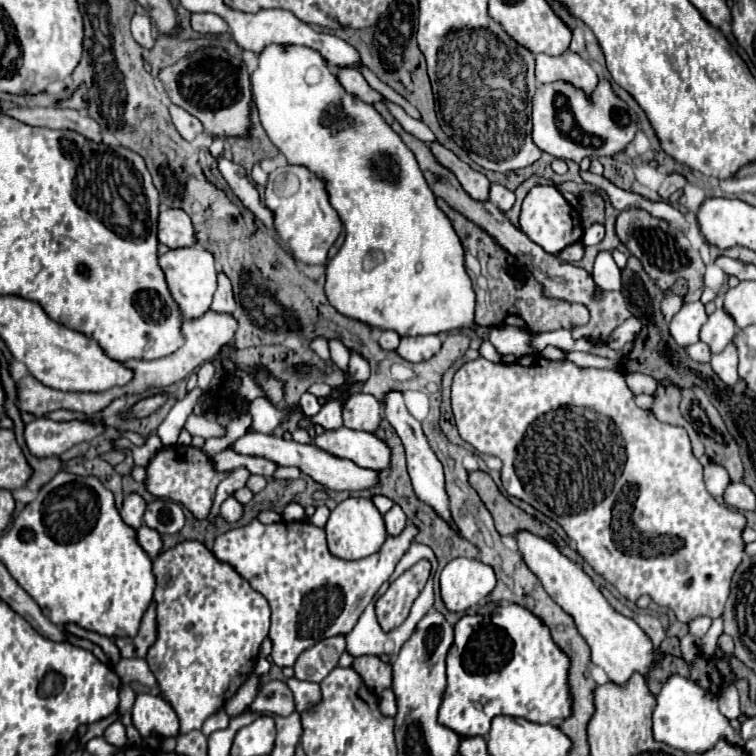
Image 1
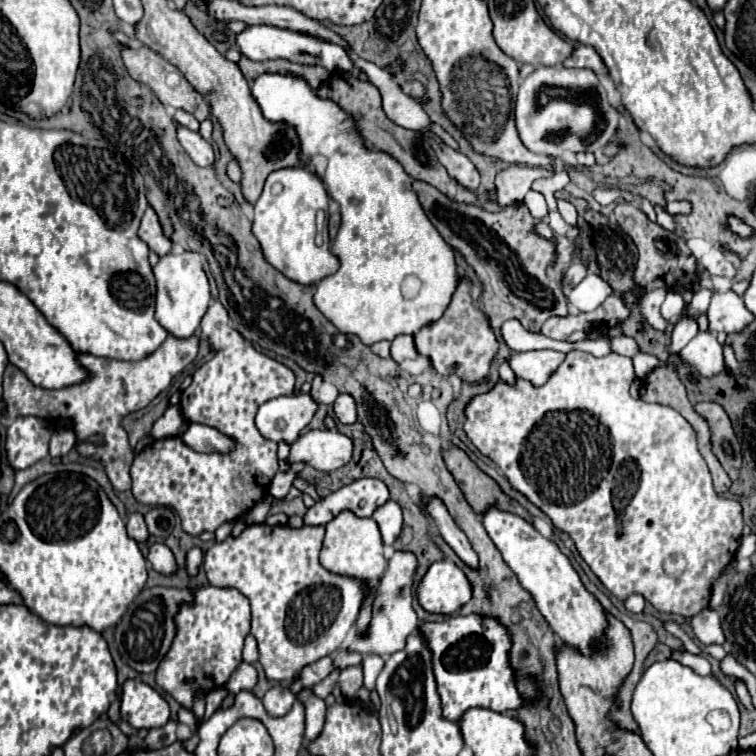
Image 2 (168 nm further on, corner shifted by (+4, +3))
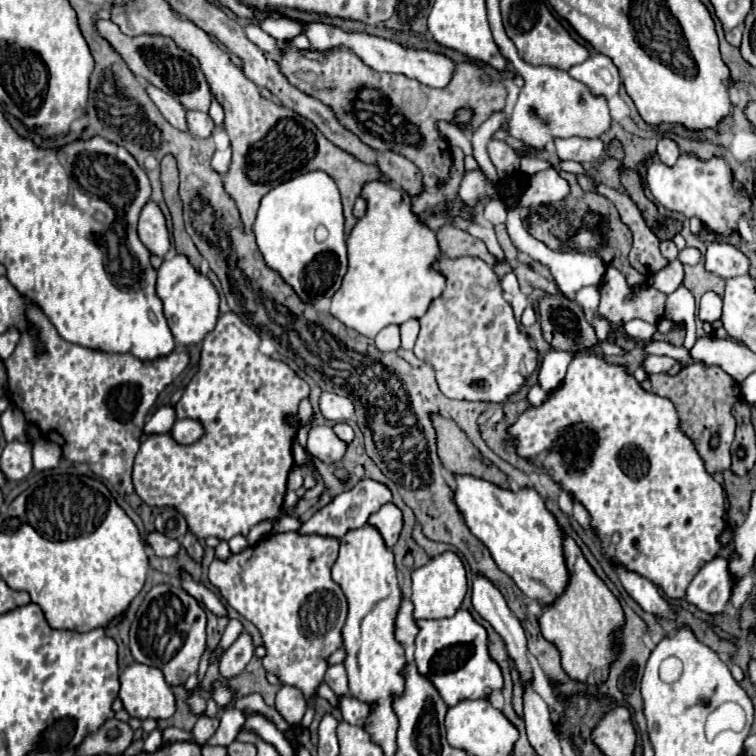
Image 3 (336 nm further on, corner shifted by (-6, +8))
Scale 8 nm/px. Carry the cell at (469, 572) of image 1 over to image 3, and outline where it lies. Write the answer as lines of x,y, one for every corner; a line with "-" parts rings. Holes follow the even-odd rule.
442,553
434,557
424,567
412,573
412,601
414,601
414,619
442,619
452,617
460,609
464,597
468,593
466,569
456,553

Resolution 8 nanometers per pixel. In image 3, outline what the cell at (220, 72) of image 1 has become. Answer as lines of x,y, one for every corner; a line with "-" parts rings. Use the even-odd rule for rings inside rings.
98,21
98,33
110,41
110,45
124,57
128,67
136,77
142,77
150,81
152,85
160,87
162,91
168,91
174,99
178,99
186,109
198,109
198,111
208,111
212,103
212,93
208,89
208,83
202,75
200,69
196,69
196,59
186,55
182,49
176,47
176,43
168,37
160,35
138,35
138,37
128,37
116,27
112,21

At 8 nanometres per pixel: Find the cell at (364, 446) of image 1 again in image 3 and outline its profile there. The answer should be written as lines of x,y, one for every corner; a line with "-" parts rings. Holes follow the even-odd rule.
314,425
308,433
306,447
308,447
312,457
316,457
316,459
320,459
322,463
328,463
328,465
340,461
344,457
346,449
348,449
348,445
328,425
324,425
324,427

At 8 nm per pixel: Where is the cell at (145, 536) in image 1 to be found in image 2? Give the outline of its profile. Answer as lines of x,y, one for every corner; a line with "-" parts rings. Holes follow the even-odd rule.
150,544
150,554
148,554
148,562
152,564
152,568
160,574
176,574
178,564
174,560
172,550
166,544

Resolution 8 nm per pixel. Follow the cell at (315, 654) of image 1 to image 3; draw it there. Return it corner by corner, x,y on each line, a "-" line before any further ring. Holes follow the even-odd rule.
338,663
338,665
330,665
326,675
324,675
324,683
340,697
350,697
348,695
348,679
346,679
346,671
344,671
344,665

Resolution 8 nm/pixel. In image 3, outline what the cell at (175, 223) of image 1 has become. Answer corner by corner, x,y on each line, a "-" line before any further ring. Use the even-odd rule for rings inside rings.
148,201
140,213
138,223
140,223
140,241
148,247
150,253
164,257
170,249
170,235
160,207

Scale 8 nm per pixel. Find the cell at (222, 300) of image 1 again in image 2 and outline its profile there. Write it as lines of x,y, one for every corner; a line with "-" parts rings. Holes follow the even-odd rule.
212,300
206,316
202,318
200,330
202,336
208,338
210,350
214,352
212,360
208,360
200,370
194,372
192,384
182,392
180,396
180,410
182,418
186,422
200,422
206,426
216,428
218,432
230,436
234,440
234,448
224,454
224,452
214,452
214,454
200,454
186,446
179,437
168,437
153,442
142,452
136,454
134,464
130,468
132,476
132,494
140,504
148,506
168,506
176,510
176,514
182,520
182,530
190,536
200,536
202,532
214,532
218,526
224,522
234,522
242,518
248,510
252,510
256,504
264,500
268,494
268,486
278,472
278,462
276,462
276,442
266,440
256,424
254,416
260,404
278,398
278,396
290,396
294,392
294,374
290,368
284,364
260,354
254,350
246,338
228,324
228,312
218,300

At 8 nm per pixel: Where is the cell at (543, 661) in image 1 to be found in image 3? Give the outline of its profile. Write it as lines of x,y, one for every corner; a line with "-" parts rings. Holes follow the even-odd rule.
466,609
450,619
420,619
416,623
420,633
416,637
416,665
418,671
436,685
448,705
464,699
488,699
490,691
502,691
504,679
498,663
488,651
488,631

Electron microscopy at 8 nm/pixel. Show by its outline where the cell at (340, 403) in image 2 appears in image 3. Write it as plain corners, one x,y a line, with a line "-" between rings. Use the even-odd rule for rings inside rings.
322,393
320,413
330,421
348,421
354,417
354,403
350,397
340,397
336,393

